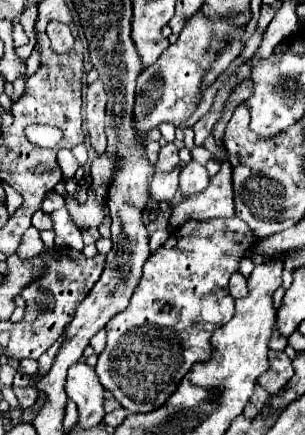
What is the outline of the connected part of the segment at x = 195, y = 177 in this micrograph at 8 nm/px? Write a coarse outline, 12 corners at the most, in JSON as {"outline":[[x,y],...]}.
{"outline":[[196,161],[184,165],[180,191],[184,197],[204,191],[210,175]]}

